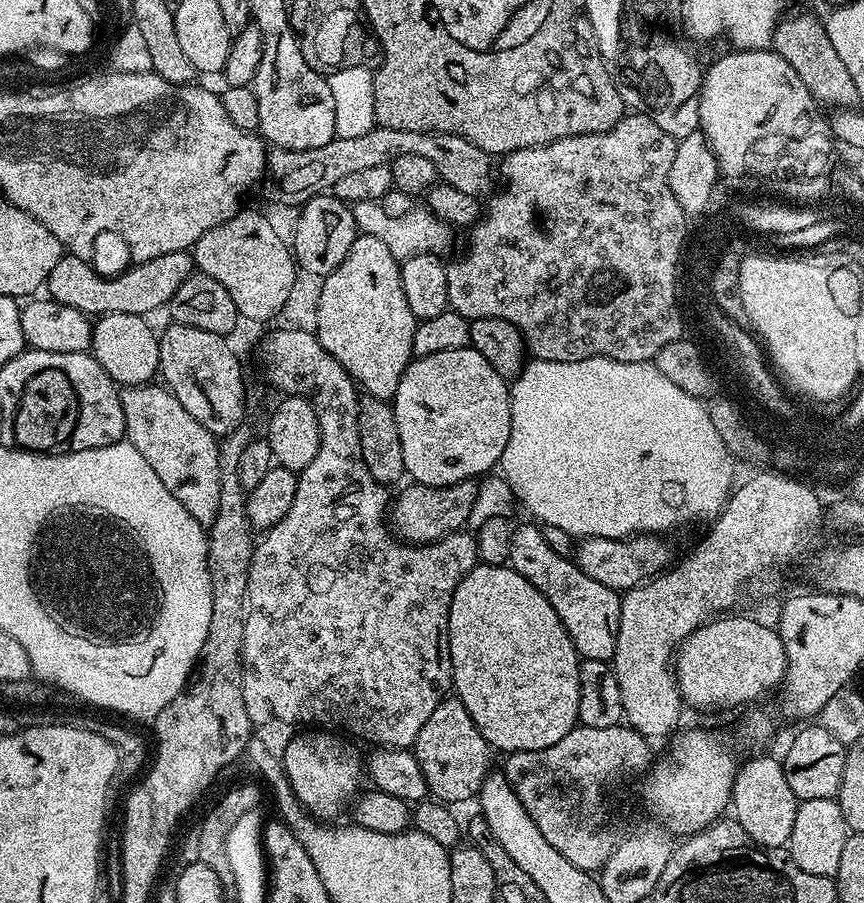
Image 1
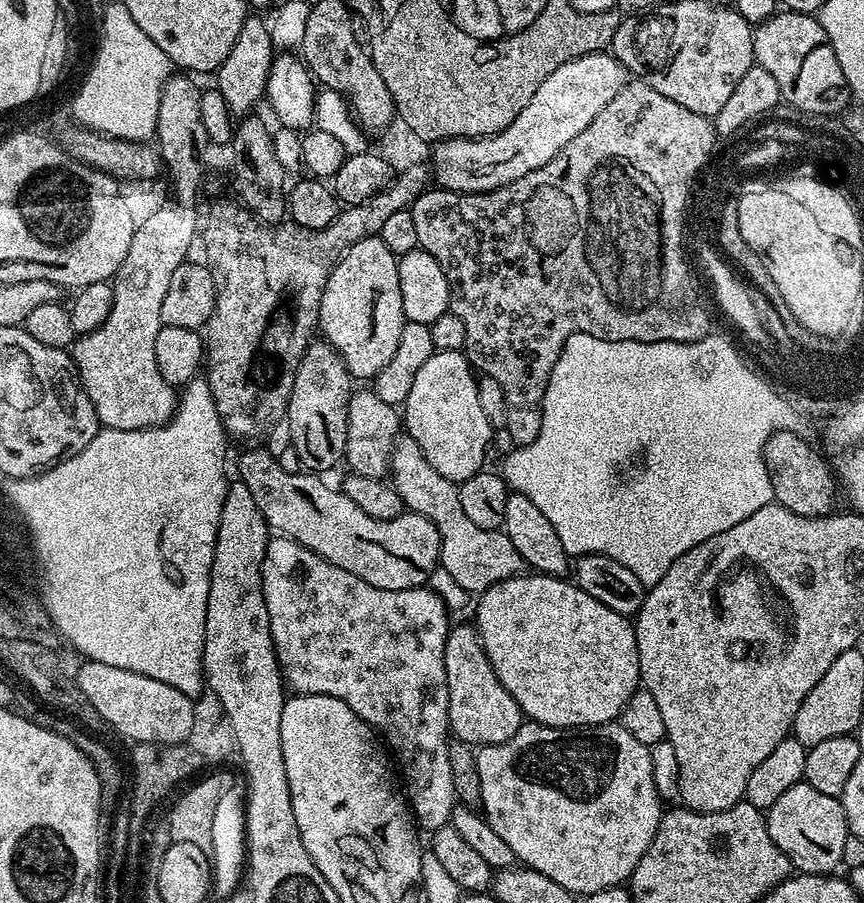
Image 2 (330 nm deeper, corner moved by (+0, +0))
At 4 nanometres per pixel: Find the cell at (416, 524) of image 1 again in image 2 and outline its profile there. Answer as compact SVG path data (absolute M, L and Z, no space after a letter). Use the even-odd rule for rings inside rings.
M248 446L240 456L236 468L238 479L250 489L258 510L262 510L262 518L273 533L296 540L302 546L314 550L323 560L329 560L334 566L370 582L370 586L378 586L382 590L410 590L425 587L431 581L434 569L441 567L439 532L430 518L422 514L404 511L398 518L379 520L370 518L366 510L354 506L350 498L339 487L331 488L323 484L319 475L308 470L287 472L282 470L279 455L268 448Z

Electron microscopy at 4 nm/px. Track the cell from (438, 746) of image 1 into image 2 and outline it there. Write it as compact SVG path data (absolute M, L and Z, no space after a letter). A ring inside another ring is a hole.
M471 623L449 627L446 646L446 686L448 687L448 727L451 735L463 744L483 746L506 744L521 735L526 717L518 702L510 698L506 686L498 682L498 674L490 666L480 636Z

